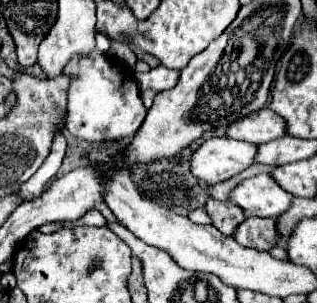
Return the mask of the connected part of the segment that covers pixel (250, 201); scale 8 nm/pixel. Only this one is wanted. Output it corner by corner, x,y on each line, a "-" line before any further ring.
257,174
253,178
243,180
233,192
231,200
245,210
247,216
261,218
279,218
279,214
287,212
293,198
283,190
271,174

